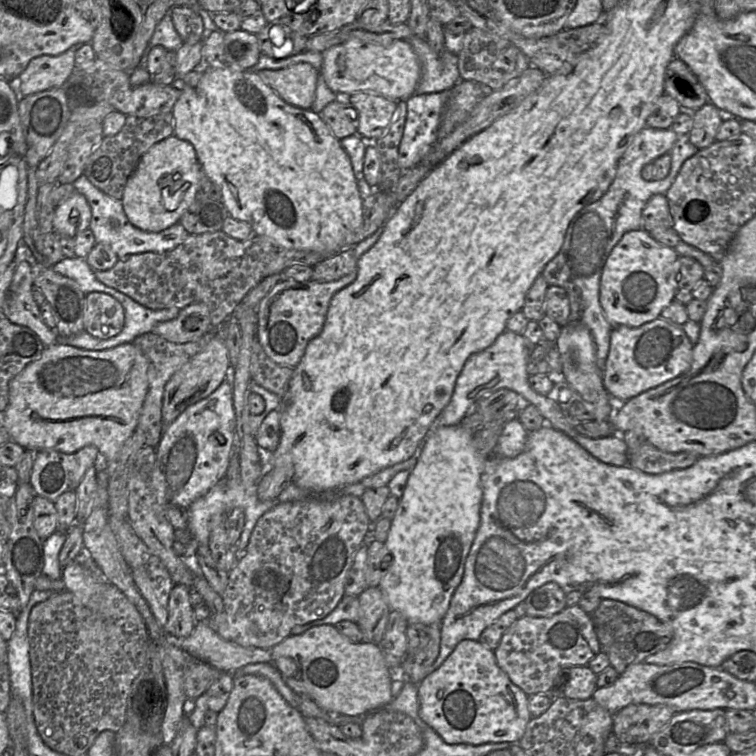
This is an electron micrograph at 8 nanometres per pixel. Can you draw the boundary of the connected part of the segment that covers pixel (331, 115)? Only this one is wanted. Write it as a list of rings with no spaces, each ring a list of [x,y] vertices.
[[[338,97],[326,105],[319,114],[339,140],[357,133],[353,121],[356,120],[358,112],[349,103],[348,97]]]

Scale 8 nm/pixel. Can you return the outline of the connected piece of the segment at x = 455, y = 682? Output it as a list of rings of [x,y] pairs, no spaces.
[[[464,639],[457,643],[445,661],[419,683],[418,697],[420,718],[448,744],[517,744],[532,718],[528,695],[499,667],[494,651],[483,646],[479,640]]]

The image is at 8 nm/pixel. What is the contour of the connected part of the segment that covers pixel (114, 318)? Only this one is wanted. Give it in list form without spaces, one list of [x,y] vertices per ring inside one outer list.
[[[103,292],[86,295],[84,315],[85,330],[98,339],[110,339],[118,335],[125,323],[125,311],[114,297]]]

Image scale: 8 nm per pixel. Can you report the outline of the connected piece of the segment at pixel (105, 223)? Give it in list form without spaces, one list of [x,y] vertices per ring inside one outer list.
[[[82,174],[72,184],[90,205],[92,216],[89,228],[96,243],[108,245],[119,259],[146,252],[165,253],[175,249],[189,236],[189,232],[179,222],[160,232],[147,232],[135,227],[127,219],[122,200],[114,199],[99,190],[88,180],[85,174]]]

